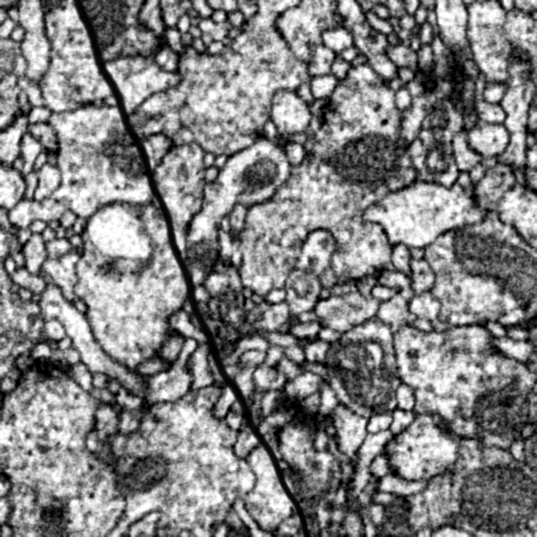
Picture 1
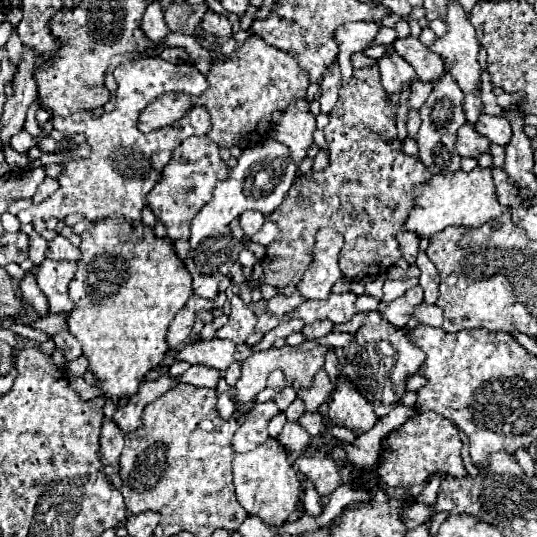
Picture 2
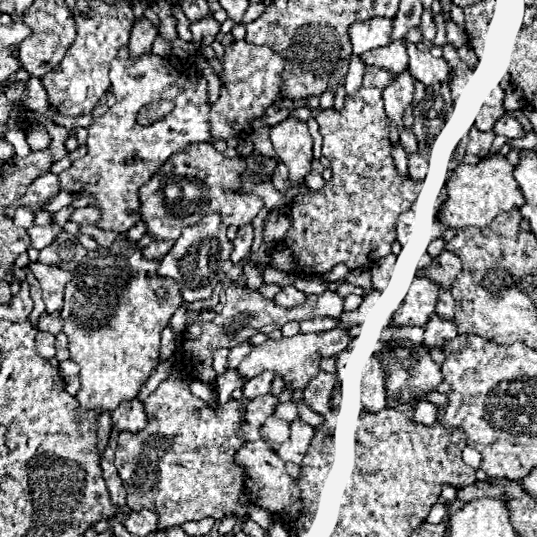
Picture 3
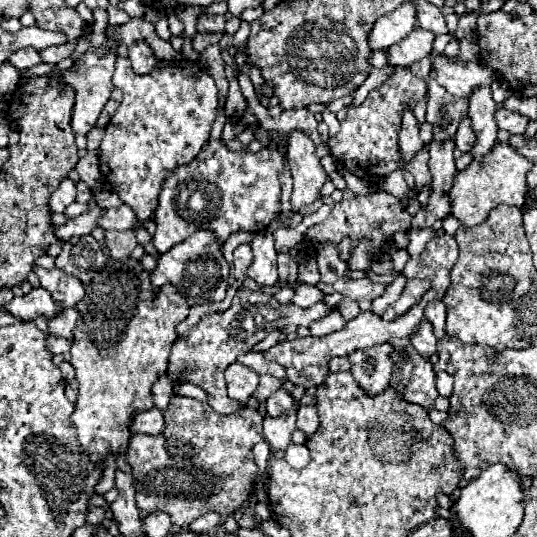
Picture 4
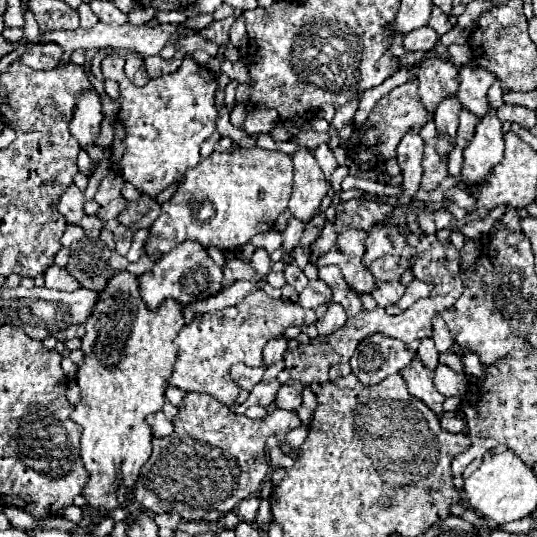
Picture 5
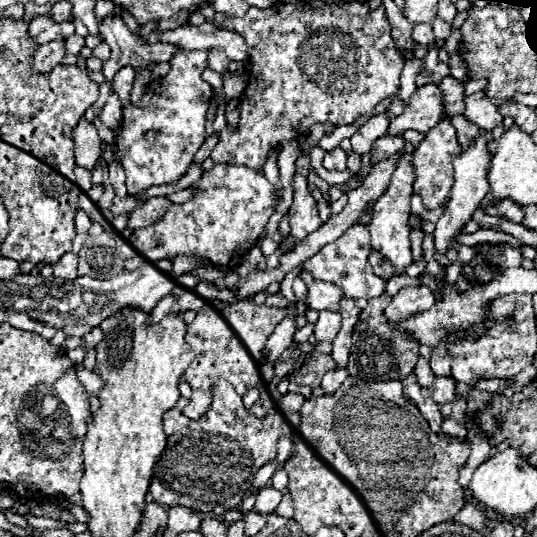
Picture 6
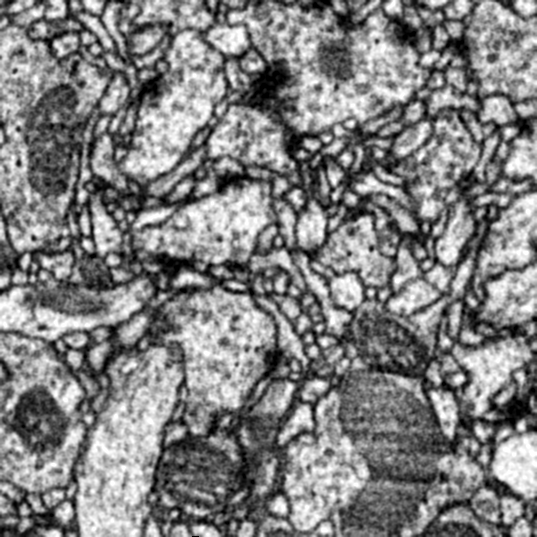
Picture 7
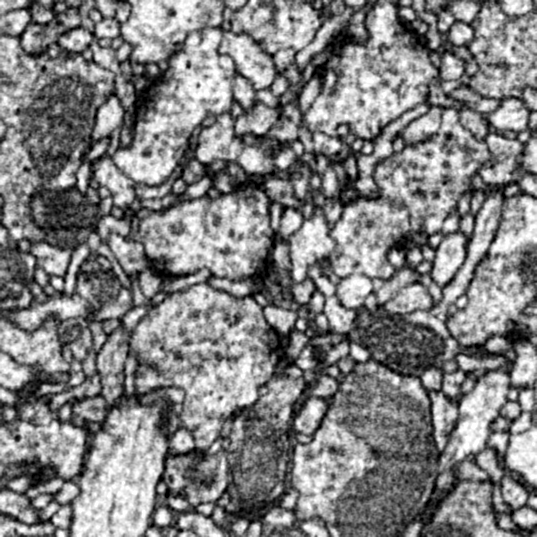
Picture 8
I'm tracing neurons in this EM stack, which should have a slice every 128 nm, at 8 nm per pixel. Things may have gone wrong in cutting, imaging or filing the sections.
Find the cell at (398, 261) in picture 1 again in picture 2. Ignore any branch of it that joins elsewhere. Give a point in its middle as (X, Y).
(409, 244)

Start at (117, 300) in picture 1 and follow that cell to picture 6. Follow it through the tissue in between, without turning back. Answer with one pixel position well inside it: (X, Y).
(141, 362)

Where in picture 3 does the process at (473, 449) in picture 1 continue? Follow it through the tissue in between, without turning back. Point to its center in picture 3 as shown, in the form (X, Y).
(534, 523)

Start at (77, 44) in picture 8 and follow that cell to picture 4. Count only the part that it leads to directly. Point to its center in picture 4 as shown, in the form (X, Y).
(27, 58)

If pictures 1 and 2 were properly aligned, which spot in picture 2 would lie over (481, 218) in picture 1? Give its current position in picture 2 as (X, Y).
(483, 217)

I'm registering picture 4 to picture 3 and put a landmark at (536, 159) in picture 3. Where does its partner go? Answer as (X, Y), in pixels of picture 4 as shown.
(528, 157)

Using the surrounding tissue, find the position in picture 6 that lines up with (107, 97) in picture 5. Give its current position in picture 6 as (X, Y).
(101, 103)

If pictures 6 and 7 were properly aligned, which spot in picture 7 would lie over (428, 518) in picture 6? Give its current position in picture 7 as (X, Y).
(436, 510)

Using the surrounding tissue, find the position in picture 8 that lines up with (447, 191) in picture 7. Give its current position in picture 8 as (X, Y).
(447, 191)

